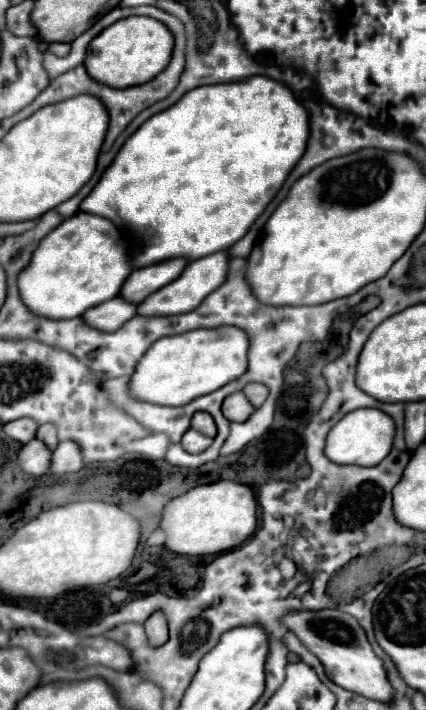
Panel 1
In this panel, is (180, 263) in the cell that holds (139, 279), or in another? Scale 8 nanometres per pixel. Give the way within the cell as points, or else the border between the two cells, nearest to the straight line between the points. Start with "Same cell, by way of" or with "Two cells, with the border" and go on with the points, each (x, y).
Same cell, by way of (154, 281)

